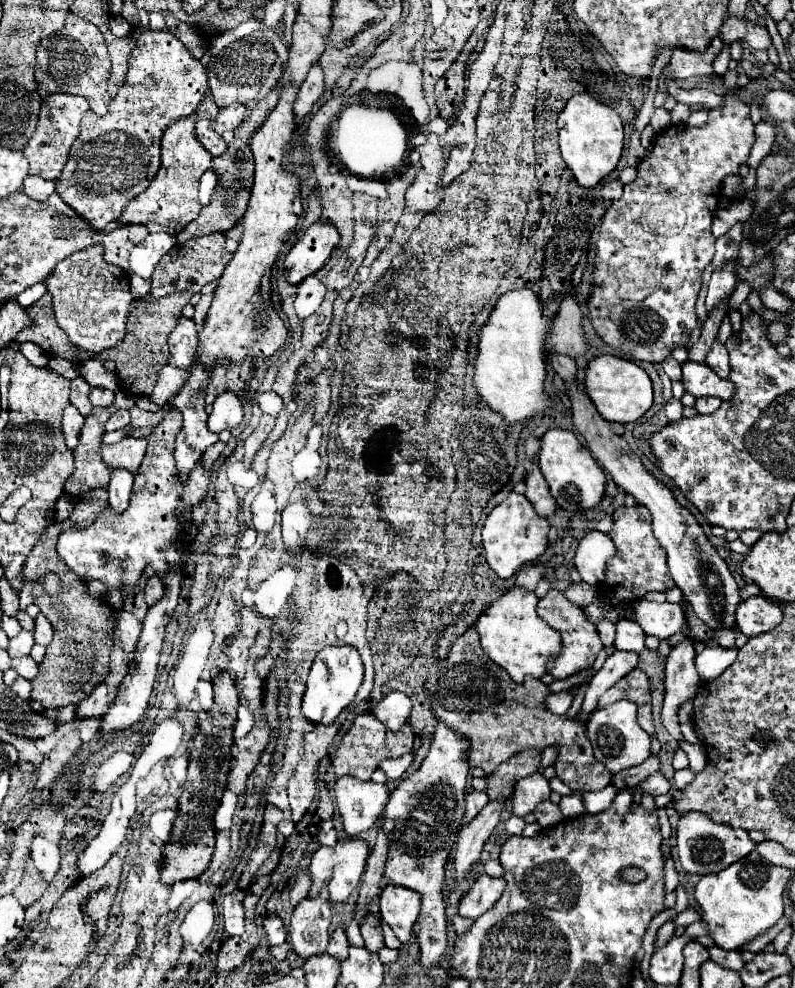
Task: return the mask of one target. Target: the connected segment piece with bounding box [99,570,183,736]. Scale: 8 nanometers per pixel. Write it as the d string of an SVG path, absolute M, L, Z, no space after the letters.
M183 570L175 572L175 576L163 578L167 594L155 606L151 606L149 612L143 618L143 630L141 630L141 636L139 636L135 656L129 662L129 672L123 678L123 682L119 684L117 696L111 702L109 710L99 718L99 722L101 722L99 734L101 736L123 732L123 730L131 728L133 724L137 724L141 720L141 716L145 714L145 708L149 706L149 698L151 698L151 692L153 692L155 678L157 678L157 664L159 664L159 650L161 650L161 644L163 644L163 632L165 632L165 626L169 624L171 614L173 614L173 610L177 606L177 598L179 598L179 590L181 590L181 578L183 578Z

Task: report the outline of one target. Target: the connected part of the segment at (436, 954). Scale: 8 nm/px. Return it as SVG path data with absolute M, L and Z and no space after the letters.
M437 720L435 736L421 768L405 778L389 796L381 832L389 836L389 854L383 878L387 884L405 886L423 894L421 914L417 920L417 938L421 944L421 968L431 972L439 966L447 948L447 920L441 896L443 866L455 842L465 814L465 784L469 776L469 742Z

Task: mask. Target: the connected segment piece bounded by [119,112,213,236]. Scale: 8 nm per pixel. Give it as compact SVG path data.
M195 112L191 116L175 120L161 138L161 168L157 176L151 180L149 188L135 196L127 208L123 210L123 216L119 218L121 224L145 224L149 232L165 232L165 234L179 234L191 220L195 220L201 212L199 204L199 178L205 170L211 168L213 156L203 148L195 134Z

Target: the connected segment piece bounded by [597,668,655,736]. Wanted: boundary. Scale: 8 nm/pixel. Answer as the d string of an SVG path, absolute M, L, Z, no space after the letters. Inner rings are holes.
M635 668L633 672L629 672L627 676L623 676L615 686L611 686L597 702L597 708L605 708L609 706L609 702L617 702L617 700L631 700L637 704L637 718L641 728L647 734L655 734L653 730L653 720L651 720L651 687L649 678L643 670Z

